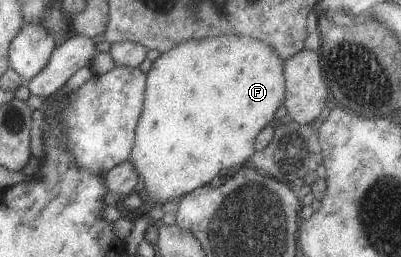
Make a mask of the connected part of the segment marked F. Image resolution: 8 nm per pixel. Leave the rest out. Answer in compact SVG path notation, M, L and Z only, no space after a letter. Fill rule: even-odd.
M234 34L192 39L160 53L145 75L142 110L129 155L143 199L152 204L179 200L192 190L209 184L223 168L247 164L255 152L254 138L264 126L275 123L274 112L284 103L282 64L283 60L268 44Z

